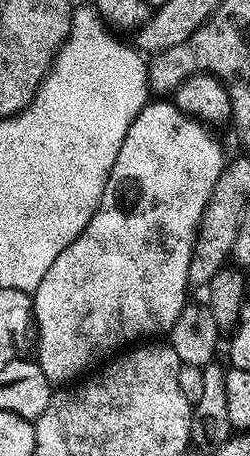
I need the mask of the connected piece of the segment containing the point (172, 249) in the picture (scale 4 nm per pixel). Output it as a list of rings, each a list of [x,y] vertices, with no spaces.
[[[171,100],[148,101],[147,105],[143,107],[143,111],[133,120],[133,124],[129,124],[129,132],[125,132],[125,144],[121,144],[121,152],[117,152],[117,160],[113,160],[113,168],[109,172],[109,180],[105,184],[105,192],[101,196],[97,212],[89,220],[89,224],[85,224],[81,236],[77,236],[77,240],[73,240],[73,244],[69,244],[69,248],[65,248],[65,252],[61,252],[61,256],[57,256],[57,260],[53,260],[49,272],[45,272],[41,284],[37,284],[37,288],[33,292],[33,322],[37,327],[37,350],[39,346],[37,361],[41,372],[45,372],[45,376],[52,384],[74,383],[80,376],[86,375],[92,368],[98,367],[104,360],[110,359],[116,352],[122,351],[140,340],[155,340],[158,339],[155,338],[158,334],[166,335],[173,328],[177,316],[181,316],[183,307],[188,305],[189,283],[187,277],[189,276],[189,262],[195,247],[195,238],[199,234],[199,225],[205,208],[209,204],[209,196],[225,165],[225,157],[223,158],[223,150],[219,147],[218,140],[207,130],[210,129],[203,122],[197,118],[188,118],[187,114],[178,110],[174,101]]]

